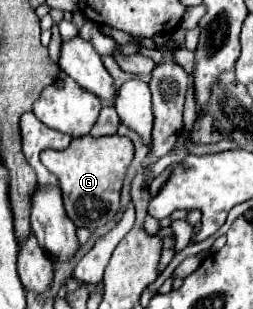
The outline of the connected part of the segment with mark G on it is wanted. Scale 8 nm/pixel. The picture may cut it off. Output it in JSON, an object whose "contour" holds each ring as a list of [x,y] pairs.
{"contour":[[[121,135],[107,137],[77,137],[63,151],[45,149],[41,151],[41,163],[59,179],[63,191],[63,203],[69,219],[77,227],[87,227],[89,231],[115,219],[119,211],[119,189],[125,171],[133,159],[133,143]]]}

